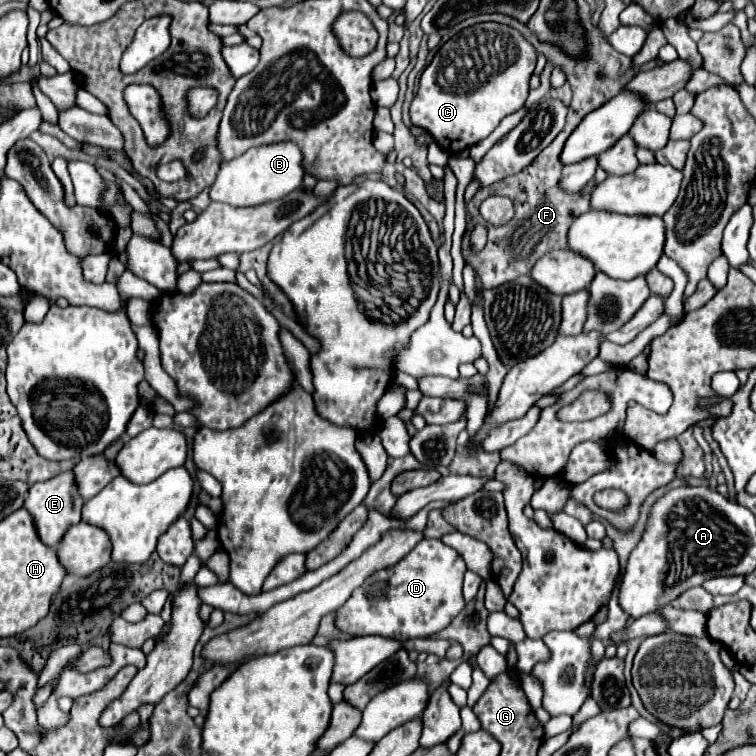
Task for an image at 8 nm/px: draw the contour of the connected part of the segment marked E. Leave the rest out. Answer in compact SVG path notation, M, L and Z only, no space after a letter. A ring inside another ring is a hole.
M62 472L62 474L54 476L52 480L44 480L44 482L32 484L30 486L30 494L26 498L26 504L24 504L24 508L32 514L32 518L36 522L40 540L44 544L48 544L48 546L58 546L60 538L64 536L64 532L70 526L74 526L74 524L78 524L82 520L80 518L82 506L84 506L84 498L78 492L74 472Z

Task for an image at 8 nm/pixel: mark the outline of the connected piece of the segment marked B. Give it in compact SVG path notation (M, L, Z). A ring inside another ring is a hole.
M294 142L256 146L244 152L242 156L220 166L216 182L212 184L210 190L210 198L232 206L256 206L284 198L302 184L302 178L304 178L302 152Z

